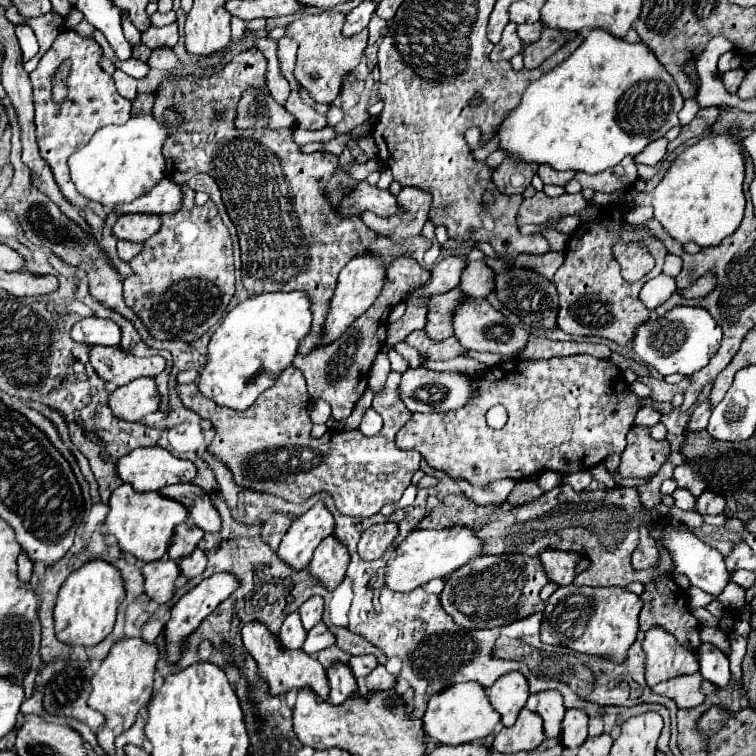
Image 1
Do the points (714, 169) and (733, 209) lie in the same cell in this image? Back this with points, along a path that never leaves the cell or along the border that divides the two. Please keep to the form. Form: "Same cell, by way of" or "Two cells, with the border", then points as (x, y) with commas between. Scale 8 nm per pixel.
Same cell, by way of (723, 179)

